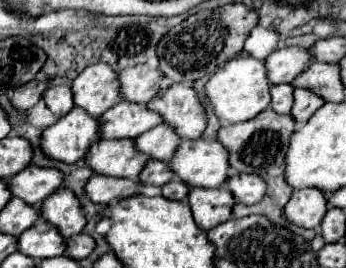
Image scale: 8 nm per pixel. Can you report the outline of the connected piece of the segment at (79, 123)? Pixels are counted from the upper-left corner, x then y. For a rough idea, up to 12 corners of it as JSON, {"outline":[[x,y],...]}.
{"outline":[[75,106],[43,130],[51,160],[79,162],[97,140],[99,122]]}

